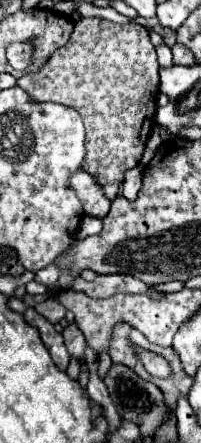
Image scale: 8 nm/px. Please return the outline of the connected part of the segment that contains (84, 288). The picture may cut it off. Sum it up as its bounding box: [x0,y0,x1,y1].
[72,275,158,299]

